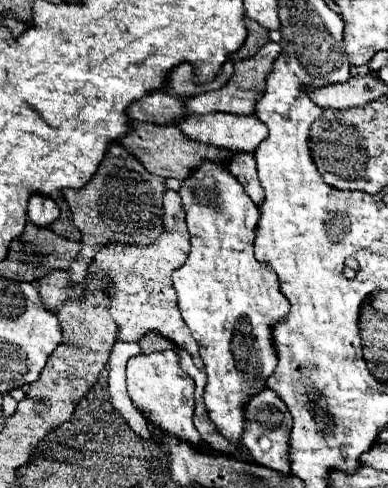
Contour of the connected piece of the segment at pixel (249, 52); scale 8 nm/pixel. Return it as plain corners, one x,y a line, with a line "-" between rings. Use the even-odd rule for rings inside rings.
246,19
246,27
248,27
248,39
246,43
242,45
240,51
232,53
230,59
236,63
236,61
242,61
242,59
248,59
252,57
260,47
264,47
268,41
270,41
270,35
268,35
268,29
262,29
256,21
252,19

